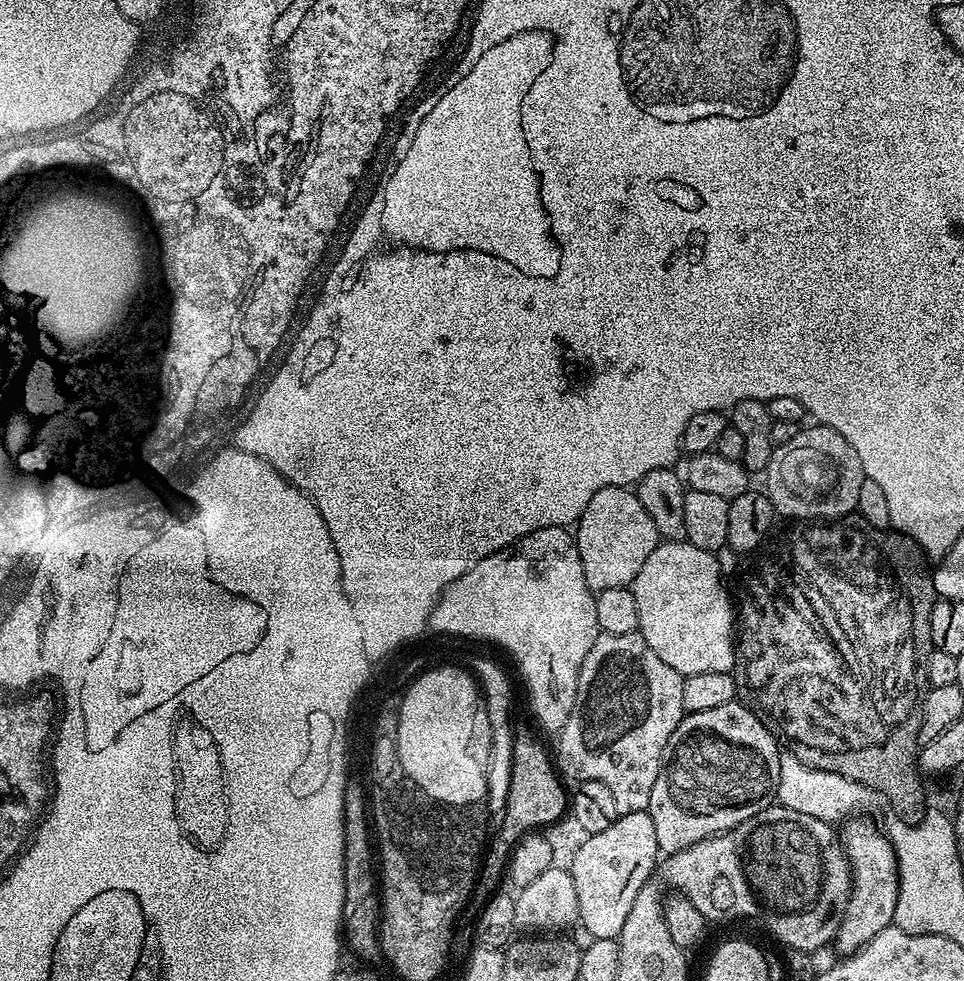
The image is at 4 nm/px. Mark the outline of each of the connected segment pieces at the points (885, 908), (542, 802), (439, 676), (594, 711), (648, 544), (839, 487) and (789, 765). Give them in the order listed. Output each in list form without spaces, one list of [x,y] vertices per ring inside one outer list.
[[[852,818],[844,826],[844,829],[839,829],[838,835],[844,853],[848,856],[848,865],[852,867],[852,893],[848,899],[848,909],[844,911],[836,931],[834,948],[840,954],[851,954],[866,946],[874,934],[886,930],[892,924],[894,906],[898,904],[900,867],[887,835],[877,825],[876,829],[868,818]]]
[[[520,727],[515,729],[510,755],[512,765],[509,766],[506,777],[508,793],[504,799],[504,817],[485,851],[484,862],[480,866],[480,878],[476,881],[476,891],[473,892],[462,913],[463,923],[466,922],[469,926],[476,924],[492,893],[501,887],[500,879],[502,881],[505,879],[508,859],[516,849],[516,843],[524,836],[537,830],[544,830],[547,824],[562,819],[570,808],[570,792],[567,787],[564,789],[565,781],[553,757],[552,760],[548,757],[543,742],[530,729]]]
[[[465,669],[456,671],[432,672],[426,676],[408,696],[404,704],[401,725],[400,751],[408,771],[424,785],[433,796],[444,800],[474,800],[483,792],[483,761],[493,747],[491,726],[487,710],[482,703],[482,692],[477,681]]]
[[[635,630],[624,634],[601,634],[594,642],[594,646],[590,646],[590,654],[586,654],[586,662],[582,662],[580,673],[578,674],[578,690],[574,698],[574,710],[570,710],[570,718],[566,718],[566,726],[560,729],[558,733],[558,739],[560,739],[559,771],[565,777],[573,776],[573,781],[576,782],[581,780],[602,782],[602,786],[608,787],[610,795],[614,797],[614,802],[618,805],[618,816],[648,811],[650,790],[654,790],[654,782],[658,782],[660,767],[664,764],[666,742],[670,742],[670,734],[674,734],[674,730],[684,721],[686,715],[682,706],[683,681],[684,677],[678,674],[678,670],[674,670],[674,666],[666,666],[666,662],[662,662],[662,658],[658,658],[658,654],[654,654],[654,650],[650,650],[650,646],[641,638],[639,631]]]
[[[628,486],[598,490],[598,494],[594,494],[594,498],[590,498],[586,510],[576,521],[574,535],[578,554],[582,558],[582,574],[586,574],[586,586],[594,594],[611,590],[614,587],[631,586],[634,578],[638,578],[638,570],[642,570],[646,558],[650,558],[650,554],[654,554],[657,544],[662,540],[658,530],[655,529],[653,519],[639,501],[637,493]]]
[[[823,426],[811,427],[812,428],[804,428],[801,432],[794,433],[785,444],[780,442],[775,445],[766,471],[766,477],[768,477],[768,488],[766,487],[768,501],[771,502],[773,509],[775,509],[779,515],[781,512],[782,515],[792,516],[788,518],[795,518],[800,522],[807,521],[809,518],[839,518],[855,513],[857,511],[856,503],[860,500],[860,491],[862,491],[863,488],[866,488],[866,477],[862,470],[862,462],[858,462],[858,454],[854,454],[854,450],[850,450],[850,446],[846,442],[846,438],[842,438],[842,434],[838,434],[834,430],[830,430]]]
[[[784,754],[780,757],[776,800],[779,807],[798,810],[798,814],[810,814],[810,818],[824,820],[830,825],[835,825],[836,820],[843,821],[853,814],[868,814],[868,811],[878,804],[876,793],[871,792],[866,786],[850,778],[842,778],[842,774],[814,770],[791,754]]]

